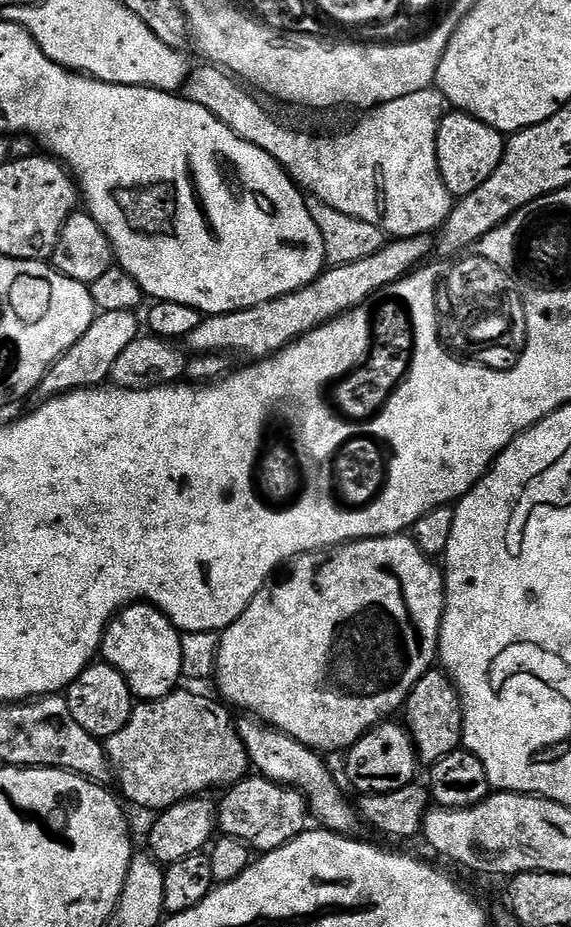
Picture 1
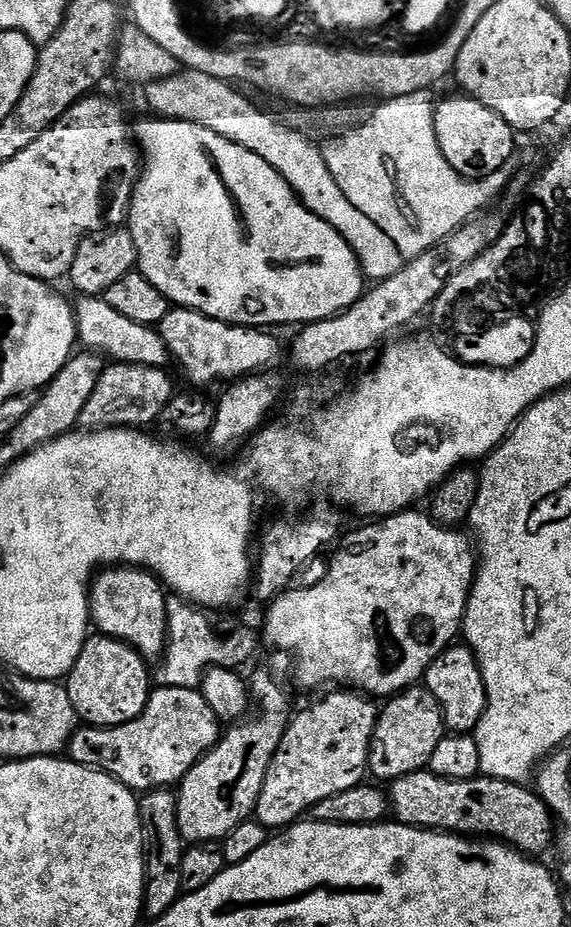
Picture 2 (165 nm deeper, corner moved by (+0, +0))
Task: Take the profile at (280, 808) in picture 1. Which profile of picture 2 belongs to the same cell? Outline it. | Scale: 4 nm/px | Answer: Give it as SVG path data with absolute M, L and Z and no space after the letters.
M328 690L320 695L324 694L325 696L318 697L309 708L304 708L301 712L299 709L288 721L288 729L284 731L282 742L266 770L262 794L258 794L254 818L263 828L287 829L303 817L300 816L303 812L304 815L311 813L313 806L322 802L322 798L342 794L342 790L350 790L365 783L370 742L374 738L374 726L378 715L377 701L355 690Z

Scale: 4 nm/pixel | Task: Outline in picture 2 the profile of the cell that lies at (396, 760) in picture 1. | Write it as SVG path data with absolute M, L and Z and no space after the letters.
M423 686L405 688L379 709L374 738L370 742L368 772L376 775L377 781L391 782L411 772L427 769L430 754L434 754L438 742L446 735L444 715L438 706L438 698Z

